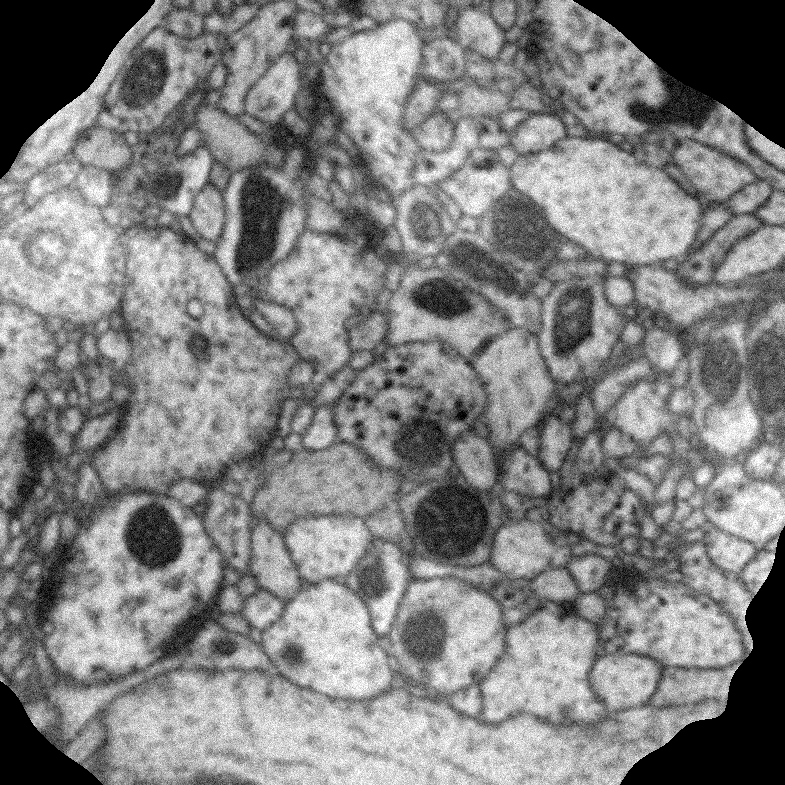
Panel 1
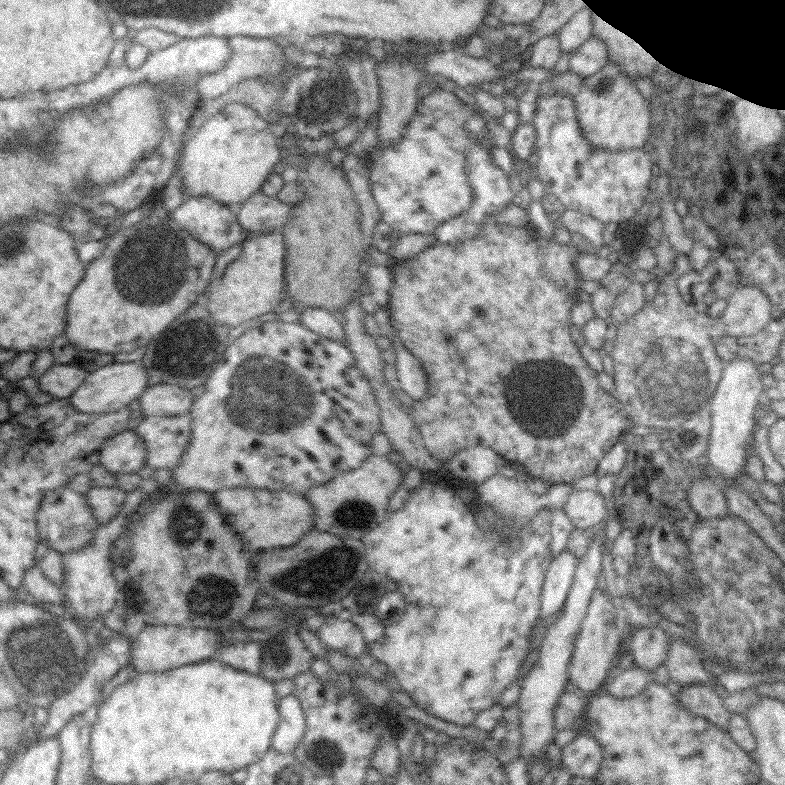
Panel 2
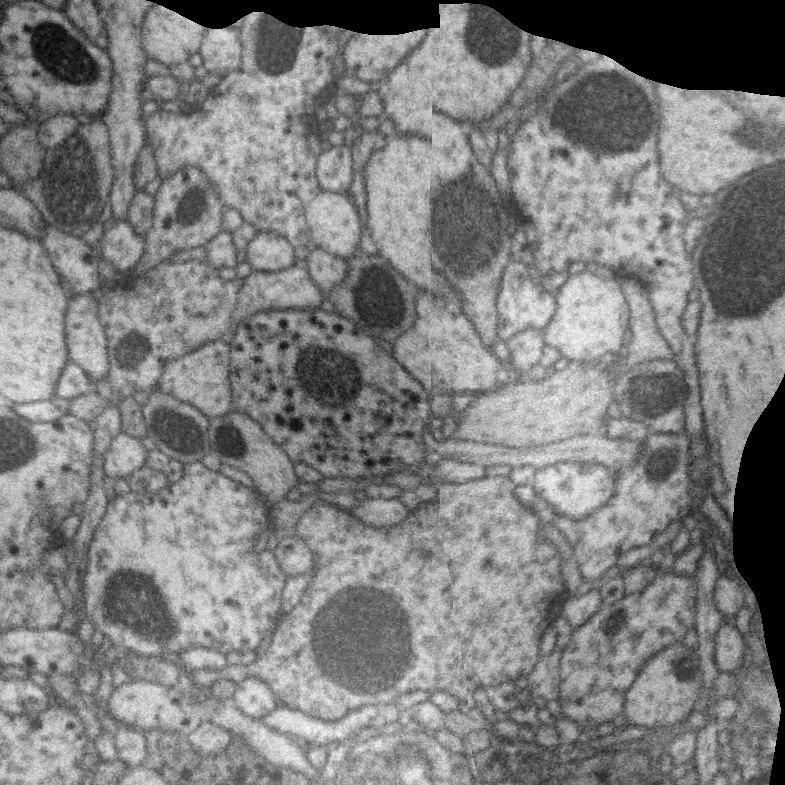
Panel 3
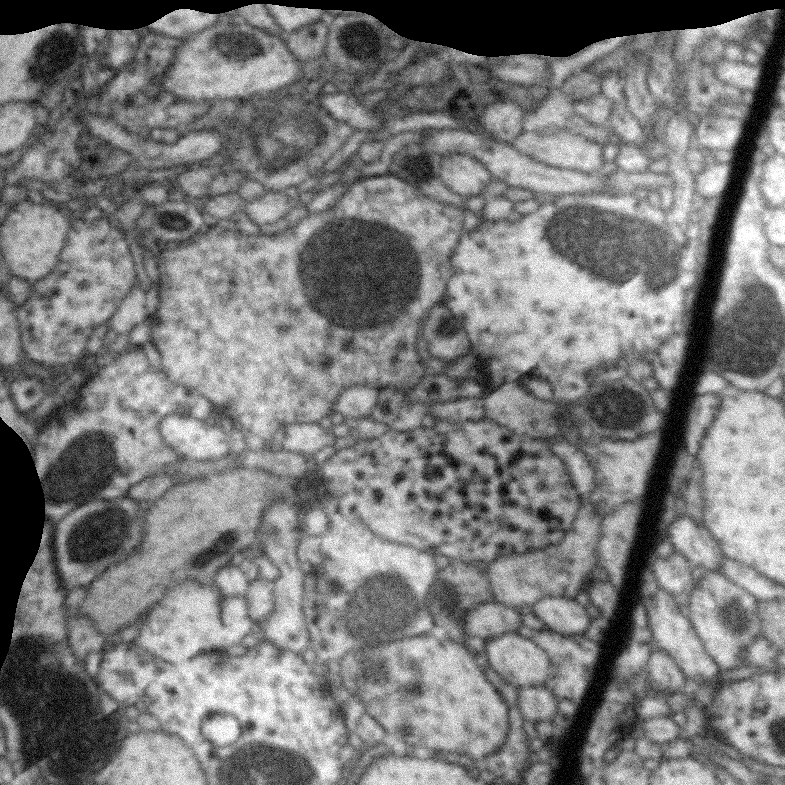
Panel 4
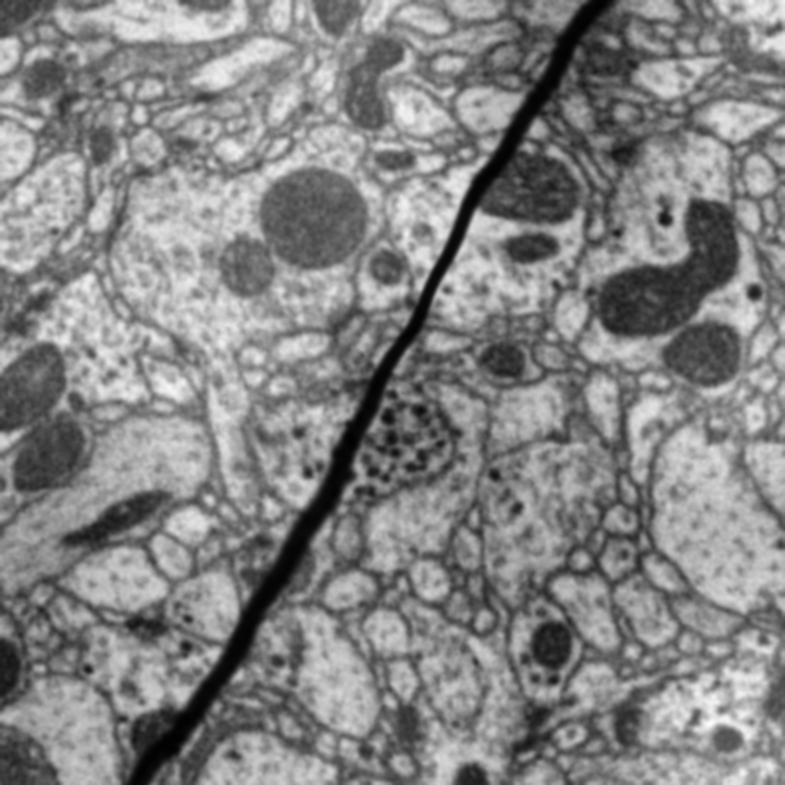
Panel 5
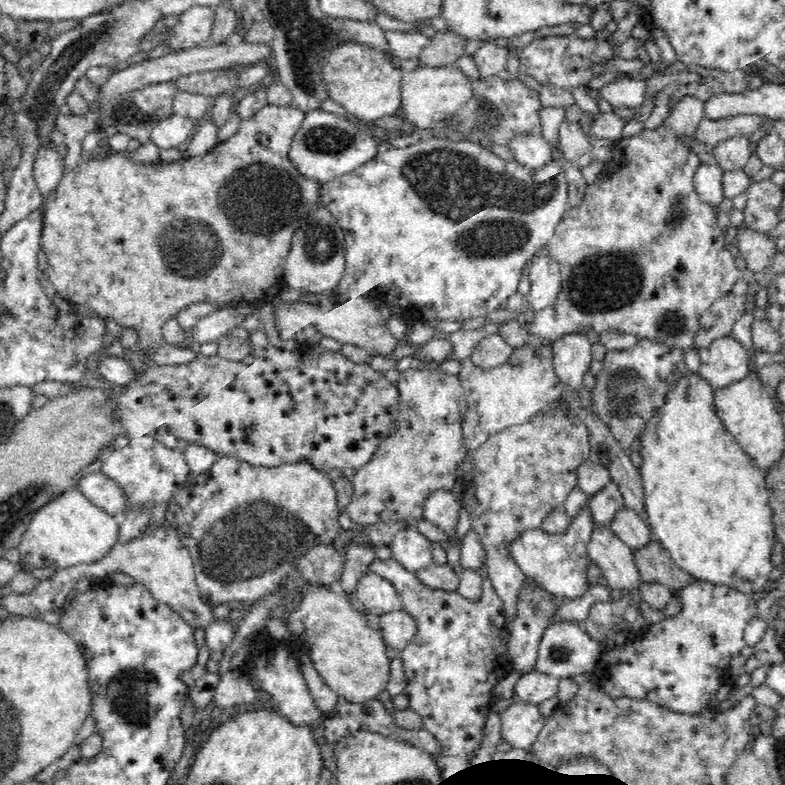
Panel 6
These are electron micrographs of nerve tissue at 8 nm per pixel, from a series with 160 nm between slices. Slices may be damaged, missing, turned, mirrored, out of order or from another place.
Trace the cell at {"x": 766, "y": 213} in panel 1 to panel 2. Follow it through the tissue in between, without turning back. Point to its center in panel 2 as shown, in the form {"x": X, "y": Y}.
{"x": 74, "y": 739}

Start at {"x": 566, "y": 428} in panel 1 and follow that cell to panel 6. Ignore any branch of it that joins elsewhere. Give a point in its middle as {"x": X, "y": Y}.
{"x": 411, "y": 549}

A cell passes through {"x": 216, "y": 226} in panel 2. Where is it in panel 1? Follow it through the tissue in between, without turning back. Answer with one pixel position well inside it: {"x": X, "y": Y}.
{"x": 380, "y": 581}

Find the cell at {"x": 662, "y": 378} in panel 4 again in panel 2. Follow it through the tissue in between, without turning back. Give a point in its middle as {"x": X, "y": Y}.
{"x": 340, "y": 635}

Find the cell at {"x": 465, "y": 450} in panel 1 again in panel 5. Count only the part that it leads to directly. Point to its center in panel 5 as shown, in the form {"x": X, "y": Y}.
{"x": 345, "y": 589}

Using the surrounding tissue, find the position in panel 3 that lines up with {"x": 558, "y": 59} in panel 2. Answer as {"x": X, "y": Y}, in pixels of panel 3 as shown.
{"x": 716, "y": 605}

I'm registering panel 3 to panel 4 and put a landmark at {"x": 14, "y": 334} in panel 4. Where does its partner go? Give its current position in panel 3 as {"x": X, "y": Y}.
{"x": 713, "y": 606}

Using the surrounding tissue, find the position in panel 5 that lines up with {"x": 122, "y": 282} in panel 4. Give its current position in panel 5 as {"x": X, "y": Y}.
{"x": 94, "y": 205}

